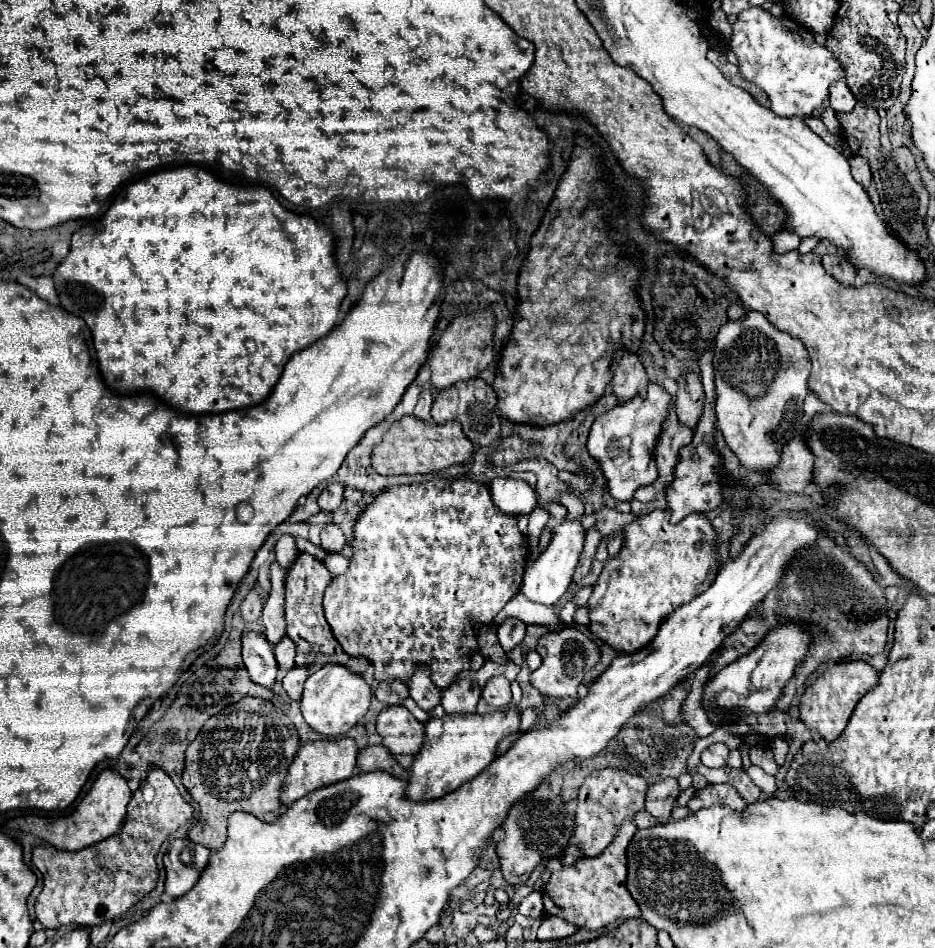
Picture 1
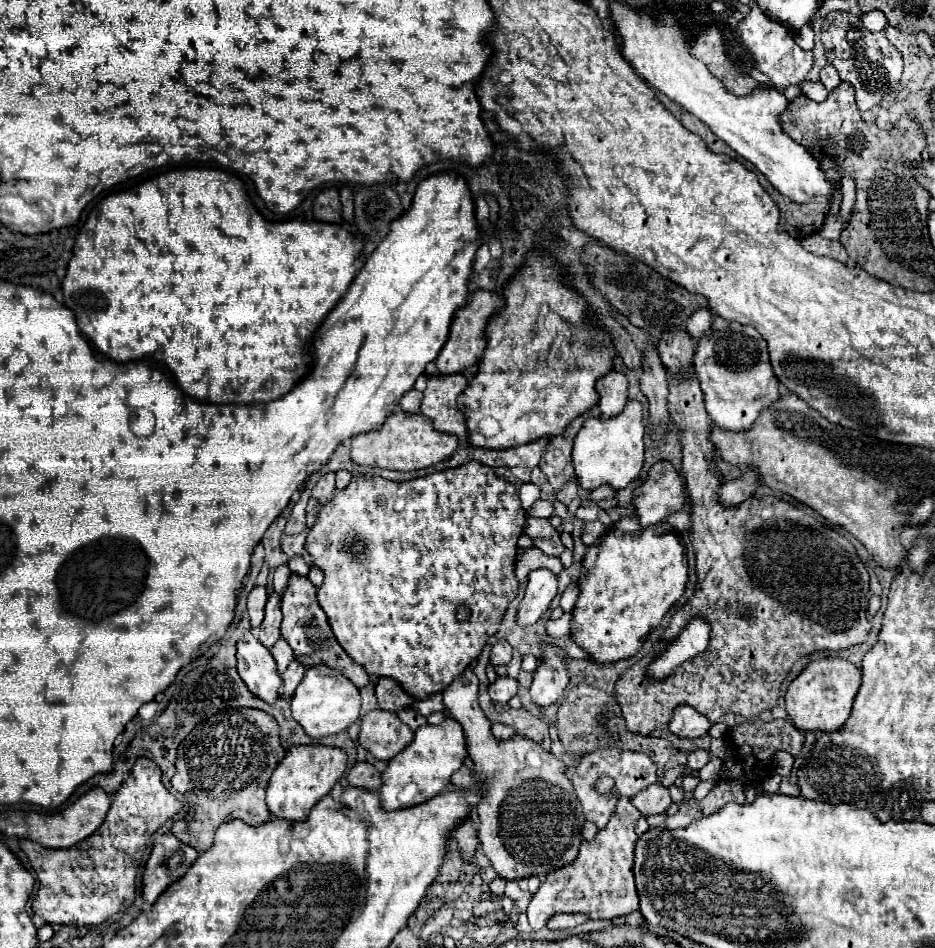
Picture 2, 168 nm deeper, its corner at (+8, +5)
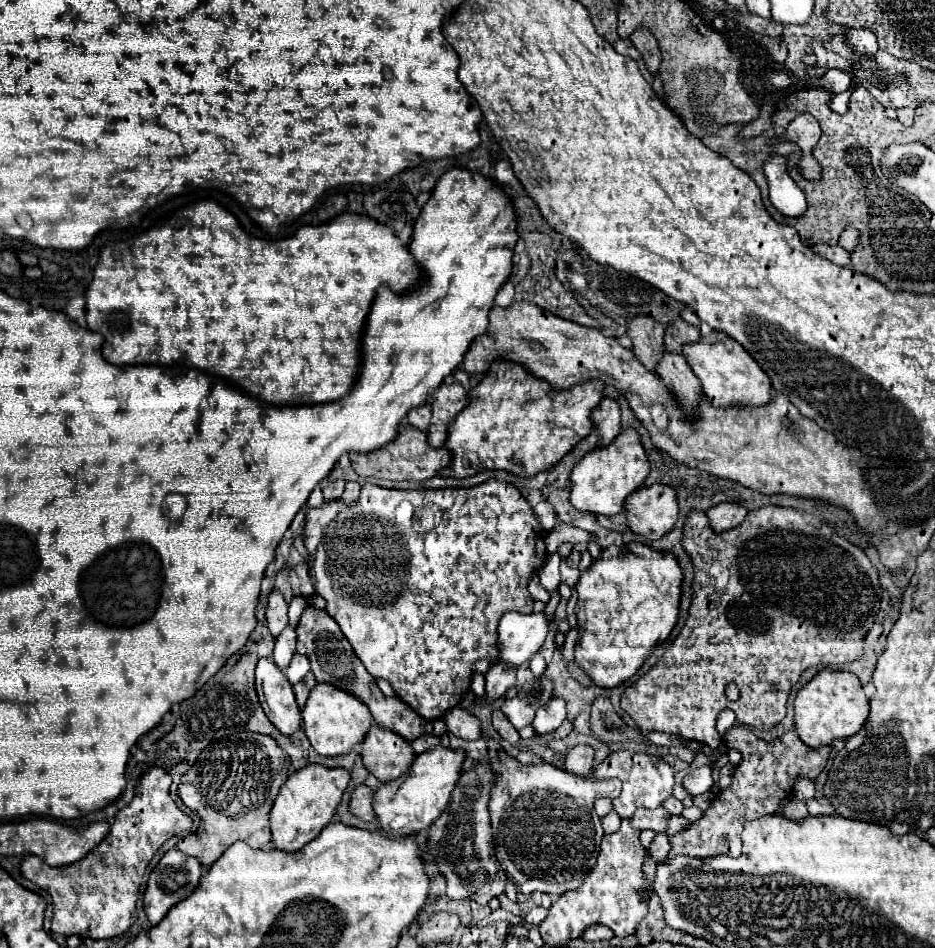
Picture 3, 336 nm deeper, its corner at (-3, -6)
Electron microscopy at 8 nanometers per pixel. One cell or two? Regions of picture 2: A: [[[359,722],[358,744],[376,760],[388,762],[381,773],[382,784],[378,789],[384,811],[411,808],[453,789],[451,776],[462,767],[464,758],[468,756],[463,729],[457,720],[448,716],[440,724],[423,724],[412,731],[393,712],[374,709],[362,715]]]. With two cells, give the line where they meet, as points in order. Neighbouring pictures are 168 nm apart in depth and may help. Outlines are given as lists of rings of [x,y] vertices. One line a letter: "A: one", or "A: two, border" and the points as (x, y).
A: two, border (414, 731), (411, 741), (387, 761)

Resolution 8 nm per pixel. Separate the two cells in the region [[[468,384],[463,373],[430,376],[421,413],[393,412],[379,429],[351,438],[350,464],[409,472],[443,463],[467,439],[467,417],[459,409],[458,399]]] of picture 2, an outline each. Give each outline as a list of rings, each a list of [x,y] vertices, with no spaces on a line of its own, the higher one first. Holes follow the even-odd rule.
[[[463,373],[430,376],[426,380],[426,389],[421,402],[421,414],[432,421],[434,428],[438,432],[452,434],[460,441],[467,439],[467,417],[464,417],[464,411],[459,409],[458,399],[459,394],[462,394],[468,384],[469,381]]]
[[[403,411],[393,412],[379,429],[358,434],[351,438],[351,441],[350,464],[362,464],[363,467],[378,466],[402,472],[443,463],[461,444],[458,437],[438,432],[427,416]]]

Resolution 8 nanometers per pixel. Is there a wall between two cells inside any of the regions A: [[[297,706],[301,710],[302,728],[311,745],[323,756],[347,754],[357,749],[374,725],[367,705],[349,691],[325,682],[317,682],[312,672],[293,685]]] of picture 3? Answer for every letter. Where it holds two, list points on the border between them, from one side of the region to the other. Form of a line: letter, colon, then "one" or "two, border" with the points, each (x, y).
A: two, border (317, 682), (308, 692), (302, 710)

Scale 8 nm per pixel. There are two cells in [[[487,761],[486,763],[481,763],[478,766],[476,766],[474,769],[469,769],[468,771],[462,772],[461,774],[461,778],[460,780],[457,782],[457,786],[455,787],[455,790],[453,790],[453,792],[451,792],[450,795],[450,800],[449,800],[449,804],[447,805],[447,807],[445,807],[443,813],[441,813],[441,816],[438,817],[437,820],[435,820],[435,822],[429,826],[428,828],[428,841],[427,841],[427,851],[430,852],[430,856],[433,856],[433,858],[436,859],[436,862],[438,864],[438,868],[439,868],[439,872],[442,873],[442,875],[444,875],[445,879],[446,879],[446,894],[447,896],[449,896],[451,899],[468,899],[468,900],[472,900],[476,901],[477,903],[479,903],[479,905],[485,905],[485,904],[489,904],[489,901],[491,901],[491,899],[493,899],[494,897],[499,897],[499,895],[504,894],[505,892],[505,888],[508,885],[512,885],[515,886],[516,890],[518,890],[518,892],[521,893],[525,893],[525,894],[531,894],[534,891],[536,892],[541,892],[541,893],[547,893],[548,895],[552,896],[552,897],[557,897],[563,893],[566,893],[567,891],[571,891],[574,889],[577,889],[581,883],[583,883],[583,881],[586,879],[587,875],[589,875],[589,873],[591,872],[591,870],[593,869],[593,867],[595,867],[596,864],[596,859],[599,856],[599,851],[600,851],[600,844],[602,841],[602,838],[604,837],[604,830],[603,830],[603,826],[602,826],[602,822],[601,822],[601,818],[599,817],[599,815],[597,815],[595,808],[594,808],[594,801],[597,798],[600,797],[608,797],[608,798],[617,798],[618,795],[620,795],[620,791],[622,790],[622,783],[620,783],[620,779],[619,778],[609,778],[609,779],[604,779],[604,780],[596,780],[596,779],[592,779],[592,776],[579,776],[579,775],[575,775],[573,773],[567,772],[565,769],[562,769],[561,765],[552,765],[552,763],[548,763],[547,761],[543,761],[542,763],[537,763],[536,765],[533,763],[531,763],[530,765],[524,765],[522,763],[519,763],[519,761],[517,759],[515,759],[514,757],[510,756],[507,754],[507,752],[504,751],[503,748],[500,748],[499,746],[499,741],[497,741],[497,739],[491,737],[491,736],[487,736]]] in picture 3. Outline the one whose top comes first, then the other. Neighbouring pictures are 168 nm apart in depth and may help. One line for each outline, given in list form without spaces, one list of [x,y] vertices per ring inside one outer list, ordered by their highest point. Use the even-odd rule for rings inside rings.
[[[487,736],[487,761],[486,764],[490,766],[492,772],[492,788],[490,789],[490,798],[488,799],[488,811],[490,816],[493,844],[495,846],[495,853],[499,866],[503,869],[504,874],[507,876],[507,883],[515,886],[516,890],[521,893],[531,894],[534,891],[547,893],[552,897],[557,897],[567,891],[577,889],[581,883],[586,879],[587,875],[595,867],[596,859],[599,856],[600,844],[604,837],[604,830],[601,822],[601,818],[597,815],[594,808],[594,801],[600,797],[617,798],[622,790],[622,783],[619,778],[609,778],[604,780],[592,779],[592,776],[579,776],[573,773],[567,772],[562,769],[561,765],[552,765],[547,761],[537,763],[536,765],[531,763],[530,765],[524,765],[519,763],[517,759],[507,754],[503,748],[500,748],[499,741],[497,739]]]
[[[481,763],[462,772],[449,804],[441,816],[428,828],[427,851],[436,859],[439,872],[446,879],[446,894],[451,899],[468,899],[479,905],[489,904],[494,897],[504,894],[507,876],[497,861],[488,811],[492,788],[490,766]]]

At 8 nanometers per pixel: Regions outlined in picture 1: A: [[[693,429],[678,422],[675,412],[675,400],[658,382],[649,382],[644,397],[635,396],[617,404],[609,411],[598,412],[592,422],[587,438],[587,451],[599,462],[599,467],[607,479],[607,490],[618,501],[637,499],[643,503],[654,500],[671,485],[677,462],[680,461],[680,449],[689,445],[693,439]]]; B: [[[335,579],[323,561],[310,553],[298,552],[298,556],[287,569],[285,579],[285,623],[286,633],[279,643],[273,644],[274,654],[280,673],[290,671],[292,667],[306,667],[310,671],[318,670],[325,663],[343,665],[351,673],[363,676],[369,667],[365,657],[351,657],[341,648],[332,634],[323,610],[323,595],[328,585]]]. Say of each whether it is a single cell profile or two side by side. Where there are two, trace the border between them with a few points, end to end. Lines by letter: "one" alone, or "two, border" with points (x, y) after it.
A: two, border (673, 399), (653, 452), (657, 477), (640, 487), (634, 494), (635, 498)
B: two, border (285, 635), (295, 645), (295, 665)

